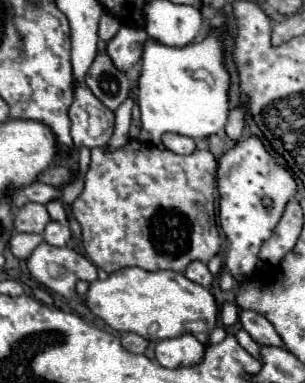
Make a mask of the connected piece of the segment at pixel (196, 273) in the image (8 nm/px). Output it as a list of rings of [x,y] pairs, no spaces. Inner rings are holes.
[[[194,260],[194,262],[188,264],[188,268],[184,270],[184,276],[190,278],[192,282],[204,286],[204,288],[208,288],[208,286],[212,284],[212,274],[208,272],[206,264],[202,264],[202,262],[198,262],[198,260]]]

